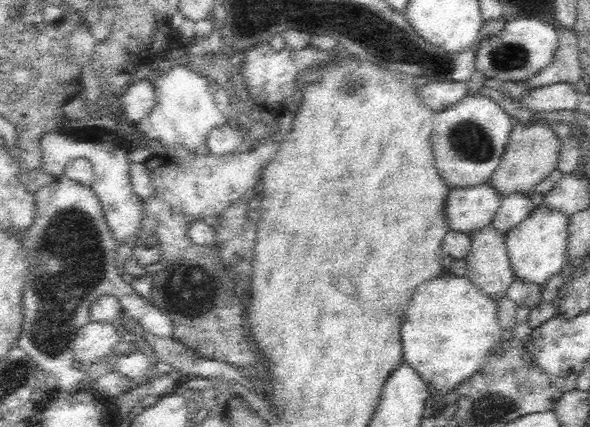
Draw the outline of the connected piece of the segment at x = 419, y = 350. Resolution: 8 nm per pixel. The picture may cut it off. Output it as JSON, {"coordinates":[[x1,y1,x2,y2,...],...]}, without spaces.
{"coordinates":[[455,275,437,277,419,285,401,325,404,362,415,369,436,395,456,389,477,373,503,338,496,301,477,289,467,277]]}

